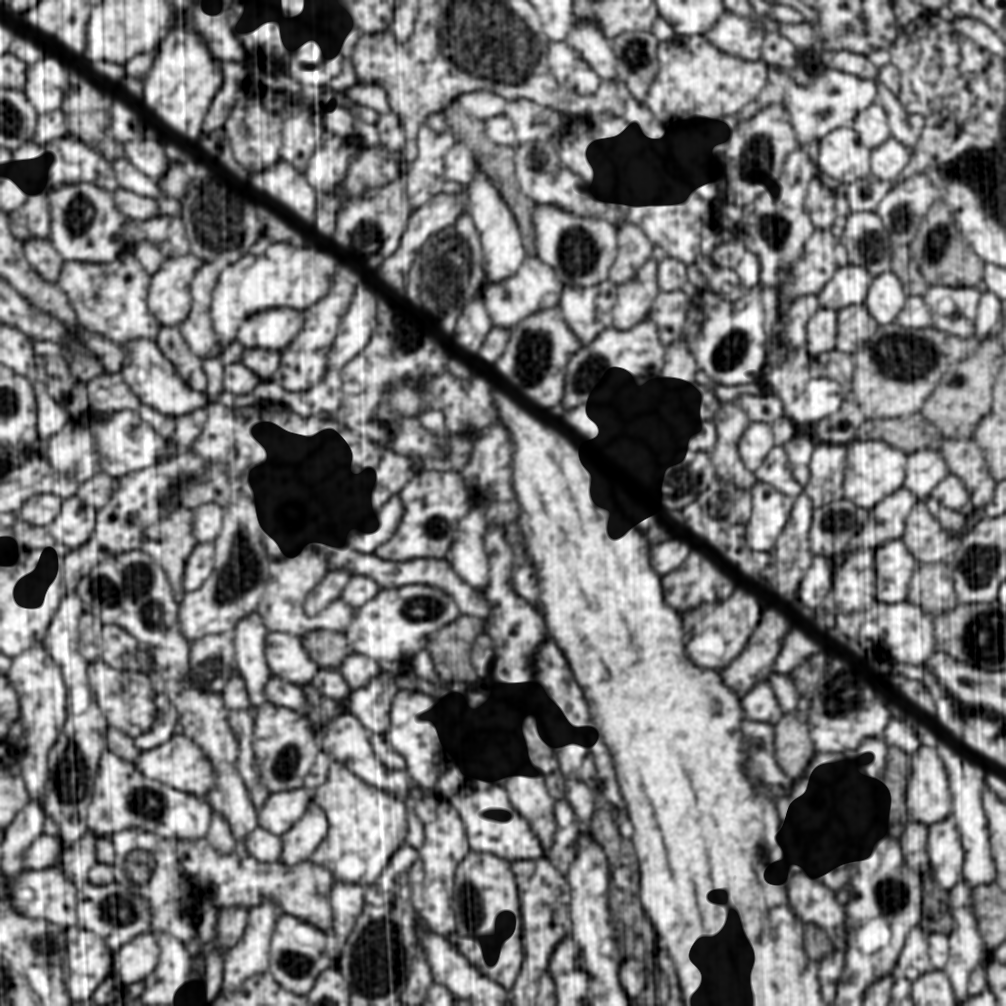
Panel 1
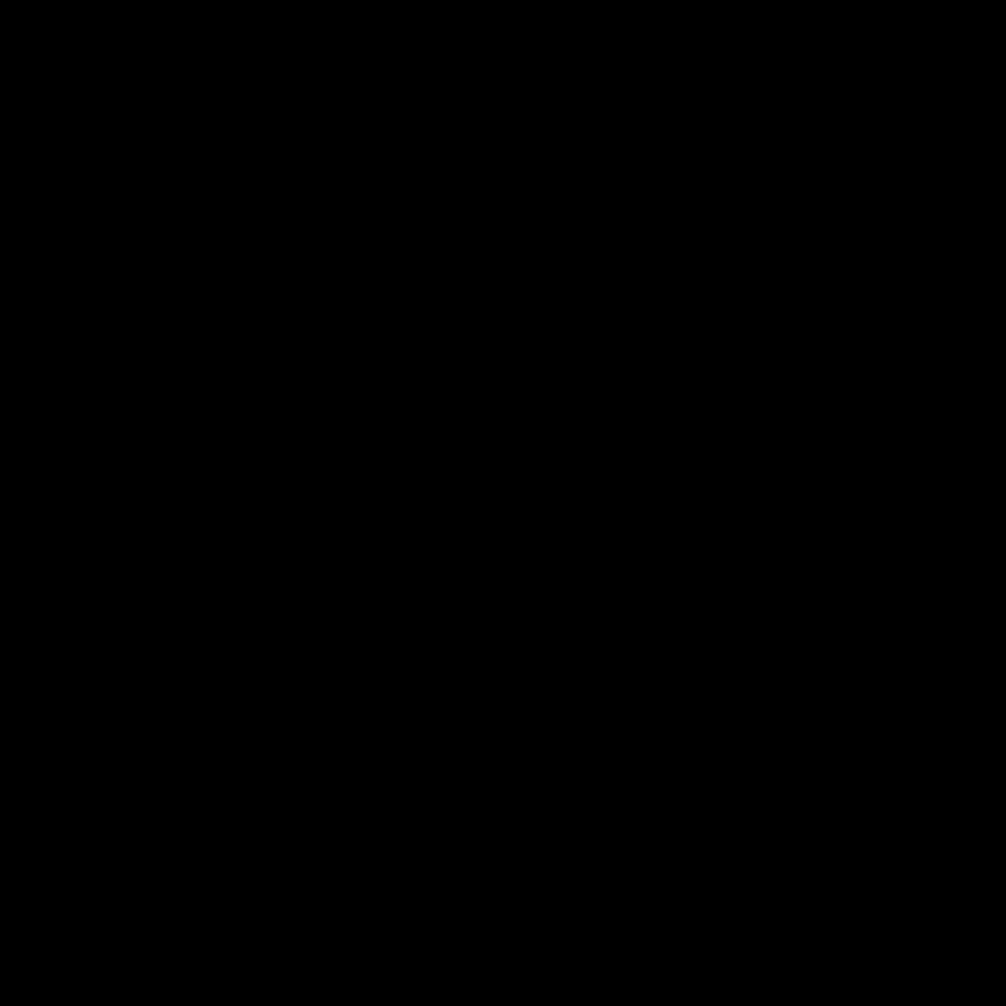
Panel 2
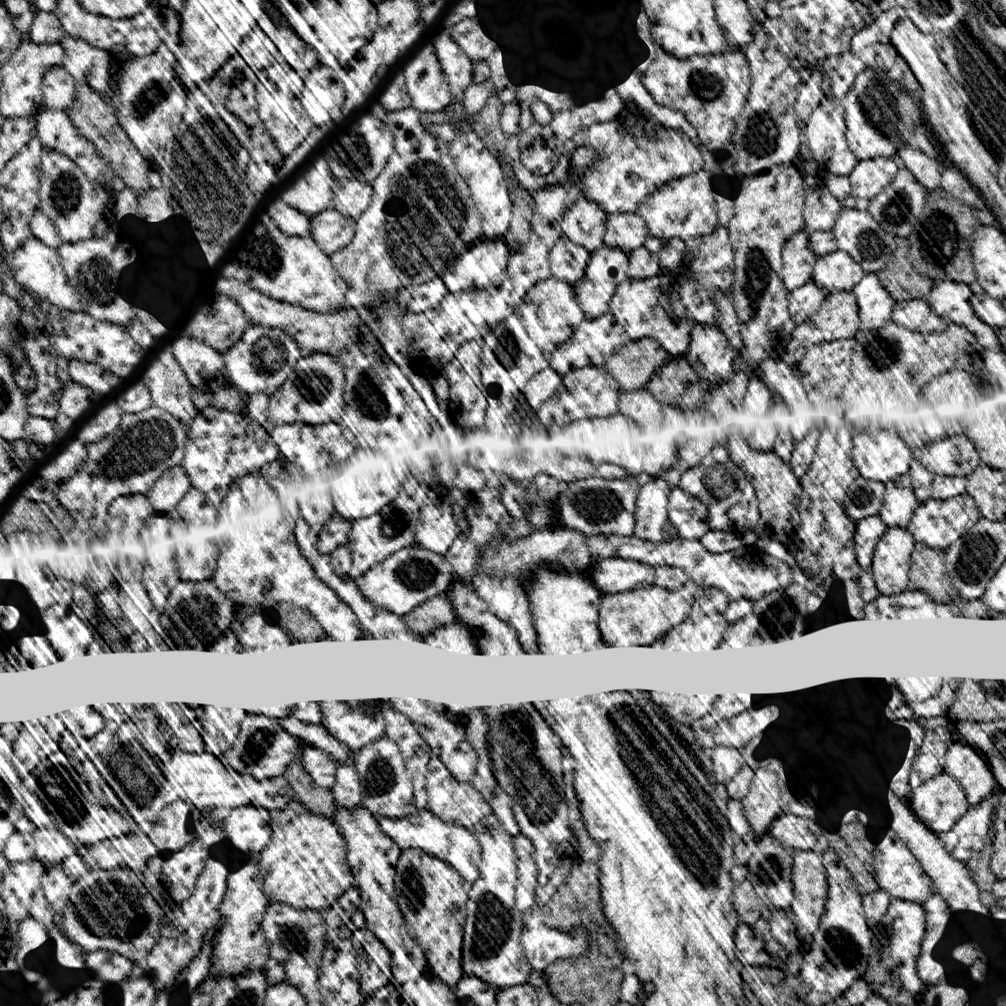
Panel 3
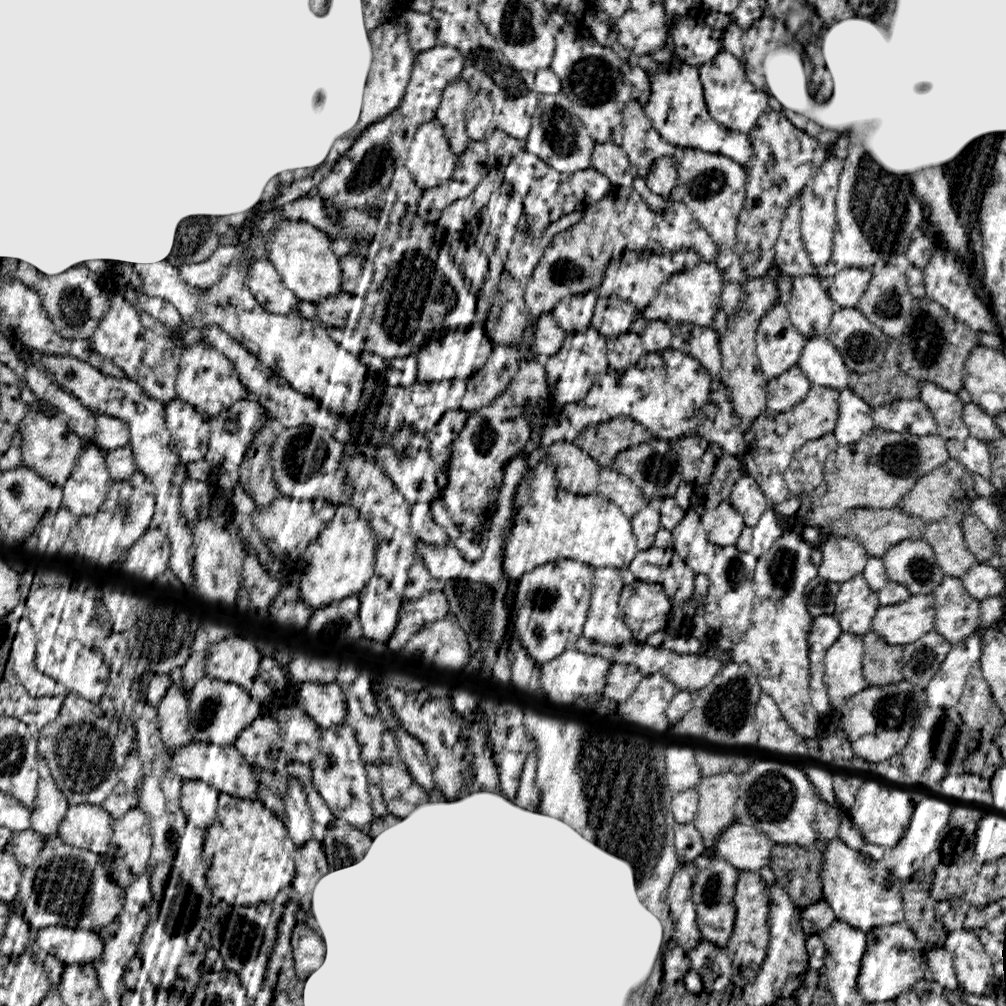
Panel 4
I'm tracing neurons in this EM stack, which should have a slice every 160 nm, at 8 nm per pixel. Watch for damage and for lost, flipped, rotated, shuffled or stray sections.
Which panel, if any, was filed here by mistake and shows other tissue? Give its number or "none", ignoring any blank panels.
none

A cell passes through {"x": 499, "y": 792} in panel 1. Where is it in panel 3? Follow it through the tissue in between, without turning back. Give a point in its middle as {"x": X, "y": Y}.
{"x": 458, "y": 846}

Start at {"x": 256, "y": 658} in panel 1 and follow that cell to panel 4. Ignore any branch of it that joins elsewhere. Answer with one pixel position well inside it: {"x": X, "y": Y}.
{"x": 173, "y": 709}

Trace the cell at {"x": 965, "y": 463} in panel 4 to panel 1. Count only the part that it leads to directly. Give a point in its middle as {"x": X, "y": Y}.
{"x": 954, "y": 311}

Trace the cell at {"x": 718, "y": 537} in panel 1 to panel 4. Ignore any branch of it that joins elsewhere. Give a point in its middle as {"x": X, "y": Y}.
{"x": 664, "y": 566}

